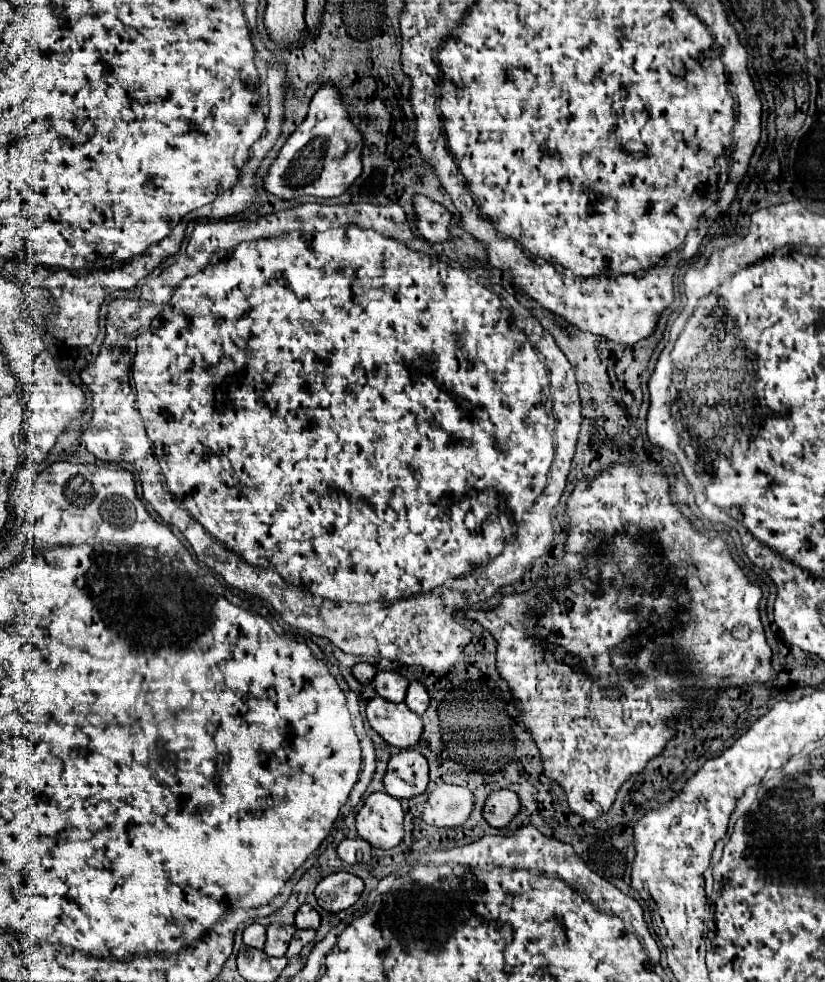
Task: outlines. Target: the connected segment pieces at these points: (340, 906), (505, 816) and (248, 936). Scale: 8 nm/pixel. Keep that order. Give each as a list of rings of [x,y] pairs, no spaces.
[[[336,872],[320,880],[320,884],[314,890],[314,896],[324,910],[338,912],[352,906],[360,898],[362,890],[364,882],[358,876],[348,872]]]
[[[496,790],[492,792],[486,802],[482,816],[494,828],[504,828],[520,810],[520,800],[512,790]]]
[[[252,922],[250,926],[244,928],[244,944],[250,946],[250,948],[262,948],[264,946],[264,940],[266,940],[266,926],[258,924],[258,922]]]

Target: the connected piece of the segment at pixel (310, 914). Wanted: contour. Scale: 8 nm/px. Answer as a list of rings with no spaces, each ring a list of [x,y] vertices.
[[[302,904],[296,912],[296,928],[318,930],[318,926],[320,926],[320,914],[310,904]]]

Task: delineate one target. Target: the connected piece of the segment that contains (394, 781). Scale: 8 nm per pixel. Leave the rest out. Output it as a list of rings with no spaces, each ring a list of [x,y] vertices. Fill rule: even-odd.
[[[400,750],[388,762],[384,790],[394,798],[412,798],[426,790],[428,762],[418,750]]]

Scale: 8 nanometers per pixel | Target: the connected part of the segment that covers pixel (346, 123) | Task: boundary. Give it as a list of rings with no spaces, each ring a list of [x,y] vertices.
[[[322,84],[310,102],[306,120],[294,130],[278,152],[278,158],[264,178],[264,188],[282,200],[292,200],[298,196],[340,196],[362,174],[362,148],[364,136],[350,122],[342,94],[334,84]]]

